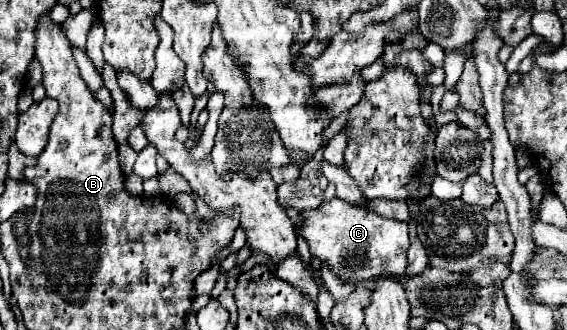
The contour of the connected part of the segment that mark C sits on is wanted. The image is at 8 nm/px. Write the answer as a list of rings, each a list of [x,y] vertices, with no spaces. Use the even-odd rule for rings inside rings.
[[[341,198],[323,202],[317,210],[303,210],[301,214],[307,218],[307,222],[299,230],[305,236],[311,254],[319,260],[327,260],[341,280],[357,282],[387,272],[393,276],[401,276],[405,272],[409,248],[407,222],[385,218],[373,210],[351,206]]]

